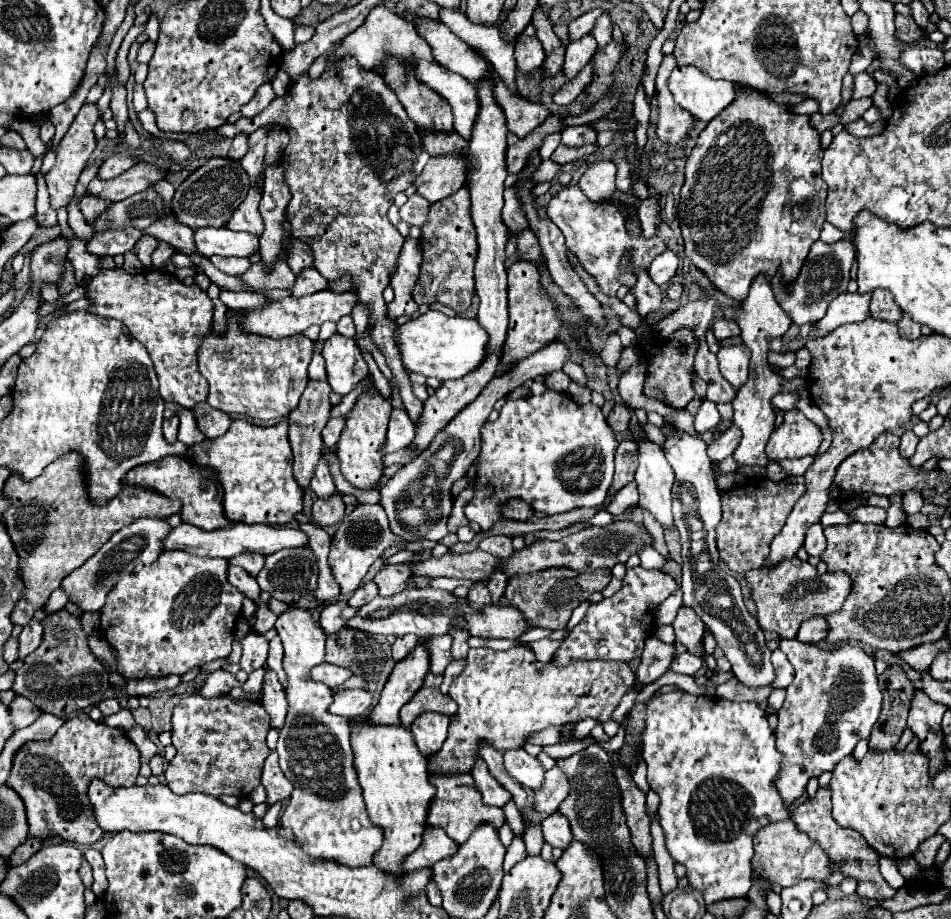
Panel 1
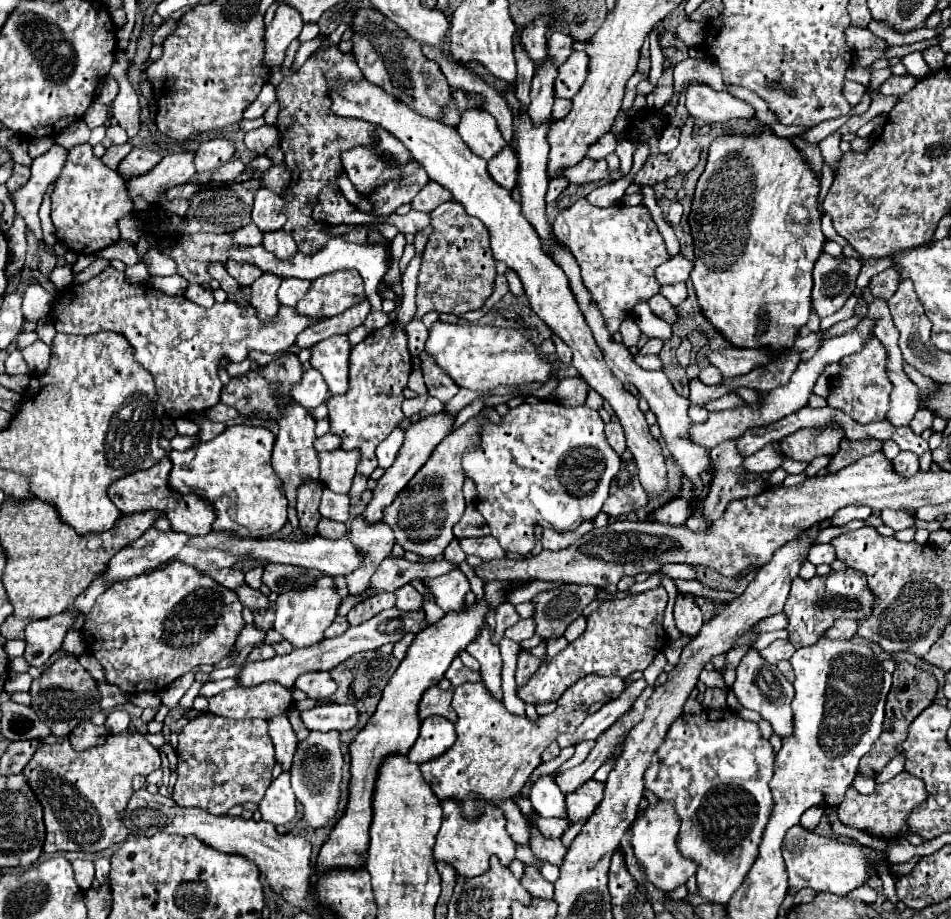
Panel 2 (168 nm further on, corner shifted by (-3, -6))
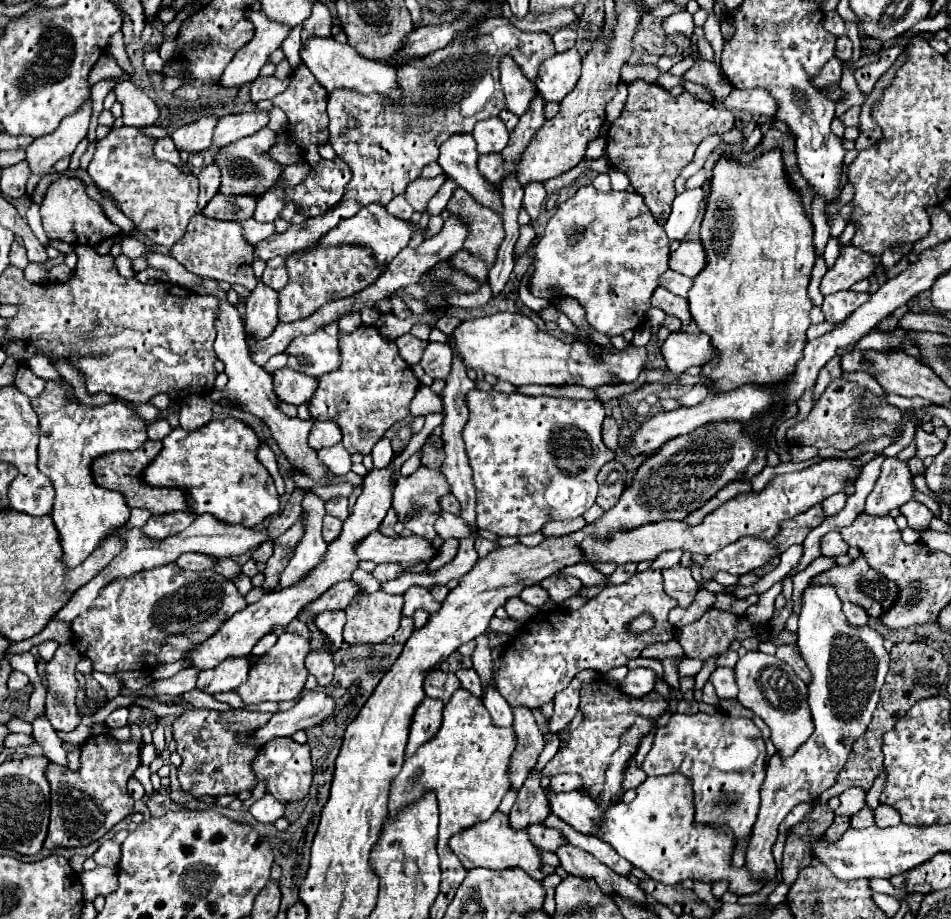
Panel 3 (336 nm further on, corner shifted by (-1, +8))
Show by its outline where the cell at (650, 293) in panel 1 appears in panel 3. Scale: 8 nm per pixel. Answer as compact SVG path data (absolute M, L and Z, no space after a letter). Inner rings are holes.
M658 286L652 294L652 304L662 308L666 314L672 314L676 318L682 320L682 330L692 322L692 316L690 316L690 310L688 310L688 300L686 298L680 298L672 292L668 292L666 288Z

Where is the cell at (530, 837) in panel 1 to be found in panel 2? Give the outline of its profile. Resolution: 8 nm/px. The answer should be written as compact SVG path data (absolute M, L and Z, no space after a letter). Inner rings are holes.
M524 866L526 874L522 878L522 884L526 886L526 890L534 896L534 898L542 898L542 900L552 900L554 894L554 884L550 884L548 880L542 878L540 870L534 866Z

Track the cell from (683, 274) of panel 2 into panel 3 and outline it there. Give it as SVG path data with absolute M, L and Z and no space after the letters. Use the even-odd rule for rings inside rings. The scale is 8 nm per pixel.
M680 242L680 248L670 252L668 266L688 278L694 278L704 268L704 248L700 242Z

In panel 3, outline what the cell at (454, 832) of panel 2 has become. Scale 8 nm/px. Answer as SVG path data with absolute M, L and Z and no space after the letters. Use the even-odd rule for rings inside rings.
M496 810L492 814L490 820L474 824L470 828L466 828L464 832L458 832L450 838L450 848L452 852L460 858L460 862L464 864L466 870L470 868L492 868L492 870L502 870L502 868L522 868L526 874L530 874L536 880L542 880L544 874L540 872L542 860L536 852L536 846L528 840L526 834L516 832L510 822L508 822L508 814L502 814L500 810Z

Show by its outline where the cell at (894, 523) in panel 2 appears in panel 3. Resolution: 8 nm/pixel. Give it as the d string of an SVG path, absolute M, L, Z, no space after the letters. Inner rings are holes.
M910 500L908 504L900 506L900 512L906 516L908 526L914 528L914 530L920 530L920 532L928 528L928 522L932 518L932 512L924 504L920 504L916 500Z

